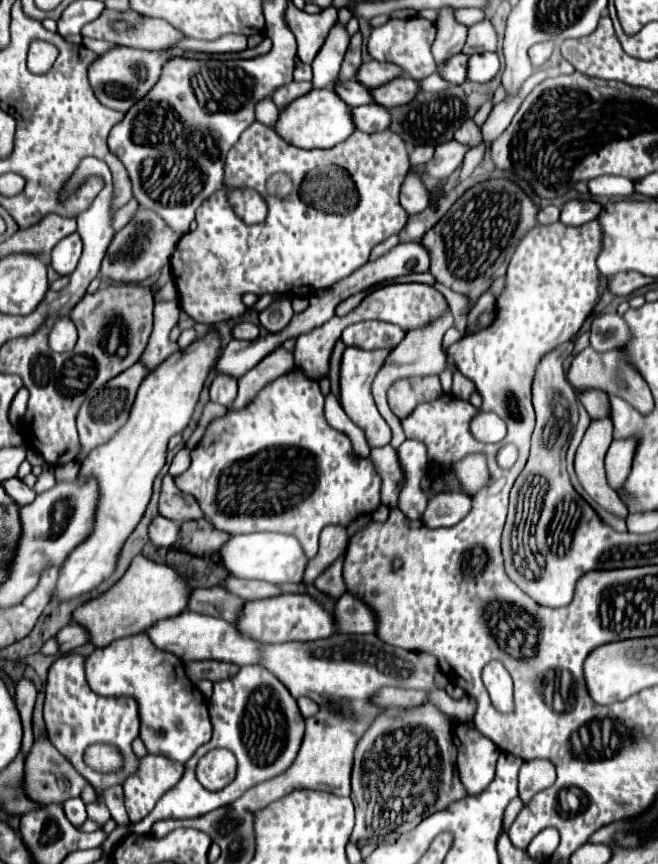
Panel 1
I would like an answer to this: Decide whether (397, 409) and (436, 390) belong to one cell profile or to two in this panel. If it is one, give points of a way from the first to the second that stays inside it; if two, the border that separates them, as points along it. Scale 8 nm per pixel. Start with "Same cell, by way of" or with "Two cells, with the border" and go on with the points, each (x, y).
Same cell, by way of (403, 406)

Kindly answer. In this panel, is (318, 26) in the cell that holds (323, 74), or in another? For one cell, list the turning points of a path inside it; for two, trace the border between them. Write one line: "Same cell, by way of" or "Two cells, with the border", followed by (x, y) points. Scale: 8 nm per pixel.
Two cells, with the border (311, 64), (337, 22)

